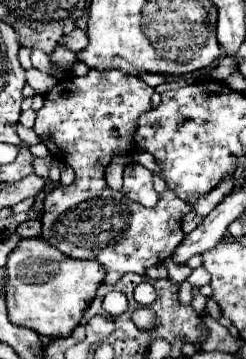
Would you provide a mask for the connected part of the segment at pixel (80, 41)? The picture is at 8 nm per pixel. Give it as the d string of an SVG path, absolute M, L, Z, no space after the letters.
M74 29L72 33L64 35L62 43L64 43L68 49L72 49L72 51L82 51L82 49L88 45L88 35L86 35L84 29Z

